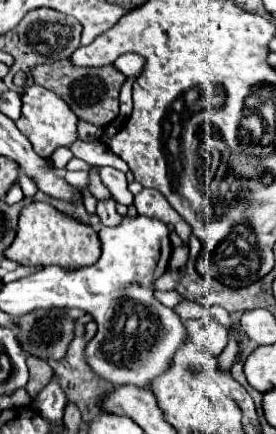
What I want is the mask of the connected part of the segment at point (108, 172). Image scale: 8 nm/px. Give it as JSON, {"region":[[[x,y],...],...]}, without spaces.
{"region":[[[105,166],[98,169],[103,184],[120,204],[129,207],[133,203],[134,196],[128,190],[125,174],[115,168]]]}

